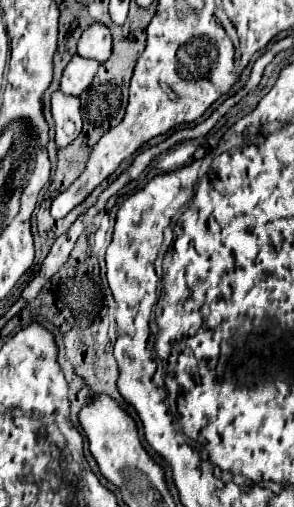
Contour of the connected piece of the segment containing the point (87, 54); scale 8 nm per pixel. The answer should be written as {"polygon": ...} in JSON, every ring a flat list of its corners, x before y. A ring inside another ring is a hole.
{"polygon":[[94,23,82,33,76,55,80,55,82,59,96,59,102,65,110,57,110,51,112,51,110,29]]}

